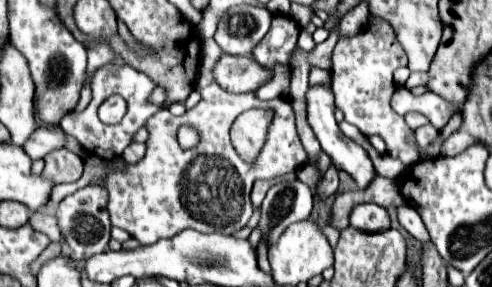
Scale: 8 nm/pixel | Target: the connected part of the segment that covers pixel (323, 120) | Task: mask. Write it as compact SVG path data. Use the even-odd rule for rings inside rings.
M314 85L308 89L306 93L306 111L308 111L308 125L312 127L316 139L320 141L322 149L334 159L334 163L344 169L346 173L352 175L352 179L358 183L358 189L364 189L374 177L374 167L372 161L368 157L368 153L364 153L364 149L360 149L360 145L356 145L354 141L350 141L348 137L344 137L338 129L338 123L334 119L334 93L330 85Z

